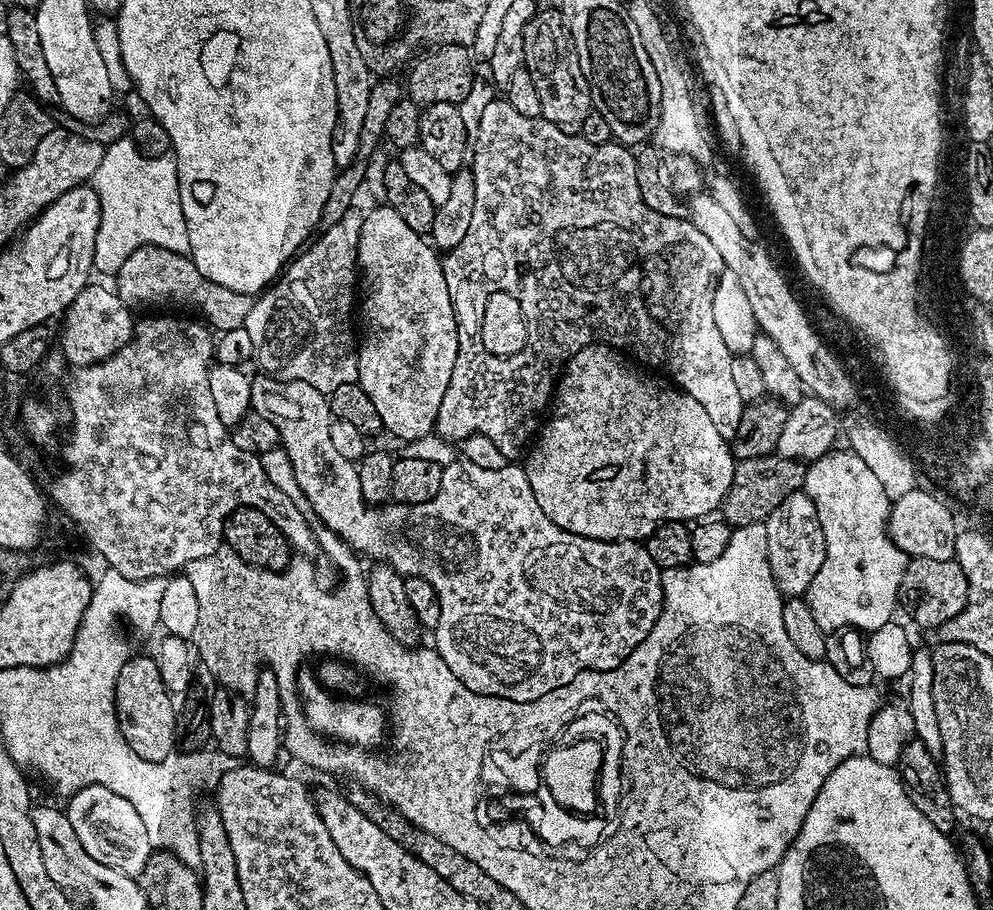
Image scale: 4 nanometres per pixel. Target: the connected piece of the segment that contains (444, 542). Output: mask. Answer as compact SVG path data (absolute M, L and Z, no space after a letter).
M256 374L252 376L252 407L251 411L258 413L262 418L274 422L282 441L285 452L292 456L292 469L299 495L308 499L312 507L311 515L321 520L328 527L327 531L333 536L339 536L353 552L361 557L369 556L372 562L387 564L389 568L400 573L401 576L421 576L434 586L434 594L438 594L438 602L442 606L440 624L434 629L434 647L440 657L454 670L454 678L458 678L467 688L483 696L497 696L521 704L548 696L558 690L563 684L577 679L581 674L609 672L620 665L635 648L650 634L654 622L660 617L660 608L664 604L664 591L660 585L662 569L650 558L644 549L643 543L635 540L595 540L567 532L559 528L546 514L542 514L542 506L538 506L538 498L534 498L534 490L530 490L530 482L526 478L523 467L519 463L510 462L502 466L502 470L485 470L482 466L474 466L474 462L457 458L450 464L443 465L442 482L434 494L421 504L397 504L389 502L383 506L369 506L362 498L362 490L356 473L357 465L351 460L342 458L334 450L330 439L330 426L333 422L332 411L328 409L328 396L314 390L301 380L282 380L271 374Z

